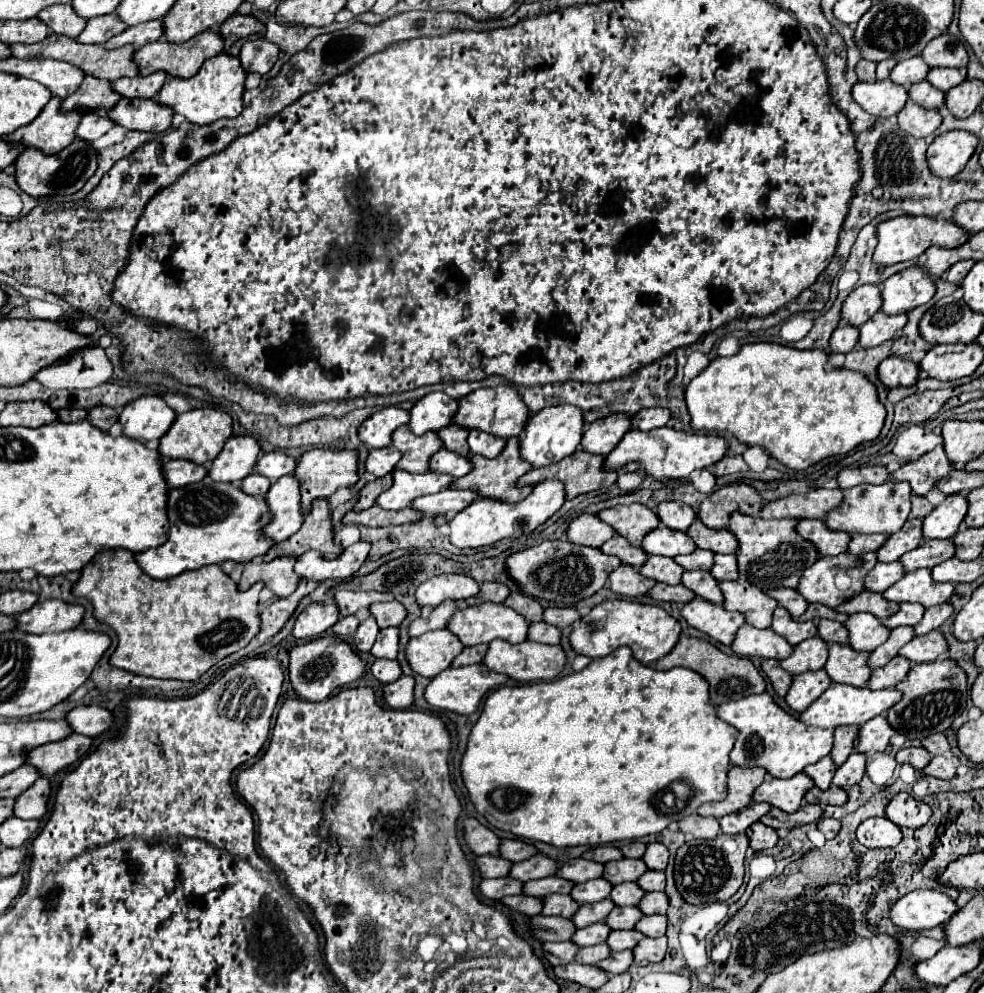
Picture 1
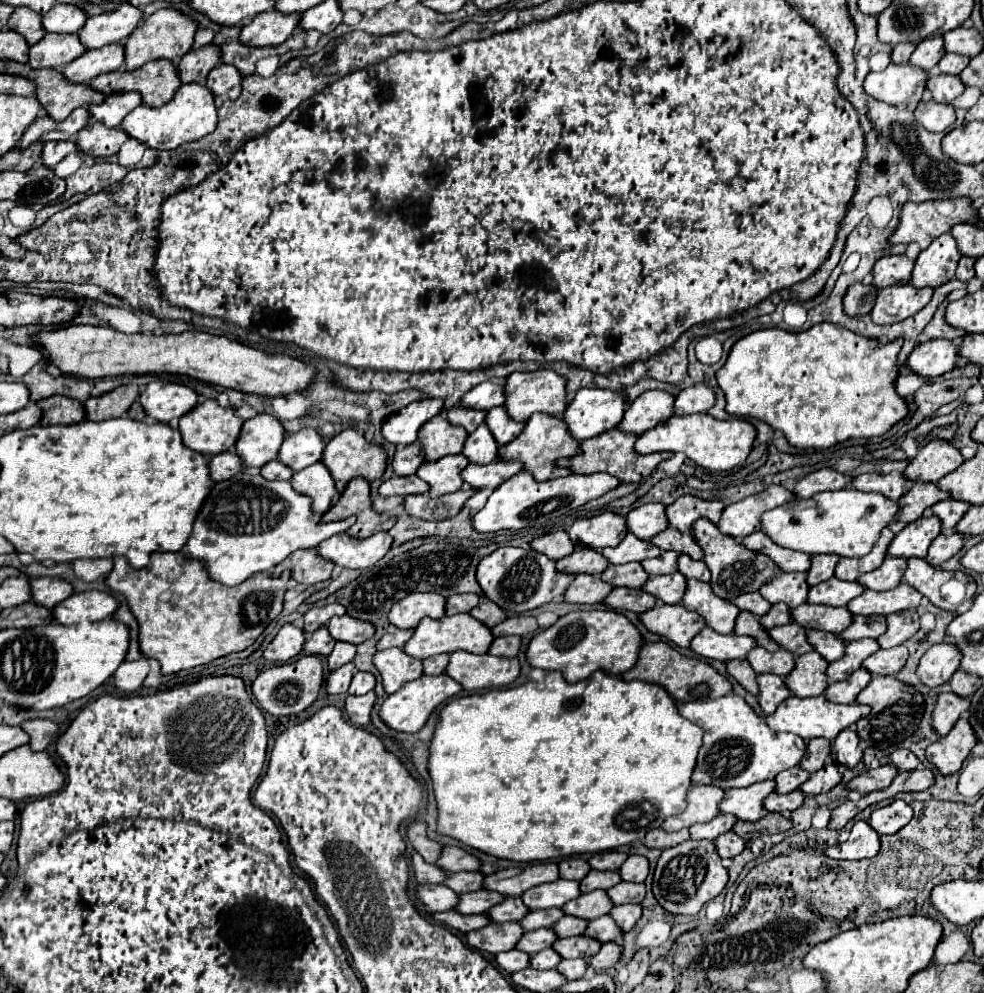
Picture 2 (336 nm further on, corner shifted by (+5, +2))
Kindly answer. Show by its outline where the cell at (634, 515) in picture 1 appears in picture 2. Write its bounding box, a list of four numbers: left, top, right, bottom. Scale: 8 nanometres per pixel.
[568,513,626,549]

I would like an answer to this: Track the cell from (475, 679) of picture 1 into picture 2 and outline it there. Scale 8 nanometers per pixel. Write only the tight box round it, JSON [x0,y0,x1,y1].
[378,673,462,733]

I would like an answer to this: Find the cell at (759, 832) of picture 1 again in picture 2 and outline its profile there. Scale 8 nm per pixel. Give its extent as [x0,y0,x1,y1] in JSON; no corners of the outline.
[714,831,746,859]

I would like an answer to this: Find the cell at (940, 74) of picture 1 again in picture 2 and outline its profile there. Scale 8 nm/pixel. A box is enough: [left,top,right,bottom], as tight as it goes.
[938,53,968,71]

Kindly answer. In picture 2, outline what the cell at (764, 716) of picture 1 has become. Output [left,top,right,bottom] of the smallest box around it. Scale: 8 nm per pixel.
[678,695,806,789]

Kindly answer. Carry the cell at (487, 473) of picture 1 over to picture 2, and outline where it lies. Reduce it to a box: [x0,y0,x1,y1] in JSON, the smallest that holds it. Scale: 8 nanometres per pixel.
[498,413,580,481]

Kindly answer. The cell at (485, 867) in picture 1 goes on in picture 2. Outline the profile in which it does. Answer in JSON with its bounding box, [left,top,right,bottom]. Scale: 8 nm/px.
[412,853,448,885]

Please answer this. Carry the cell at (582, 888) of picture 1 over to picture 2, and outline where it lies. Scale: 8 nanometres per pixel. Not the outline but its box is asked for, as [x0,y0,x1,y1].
[522,881,578,911]

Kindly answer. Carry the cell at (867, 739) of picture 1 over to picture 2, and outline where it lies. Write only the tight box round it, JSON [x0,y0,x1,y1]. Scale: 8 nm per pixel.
[832,729,862,767]

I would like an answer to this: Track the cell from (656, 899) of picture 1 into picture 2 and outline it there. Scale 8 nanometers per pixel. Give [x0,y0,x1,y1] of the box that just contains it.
[608,905,642,933]

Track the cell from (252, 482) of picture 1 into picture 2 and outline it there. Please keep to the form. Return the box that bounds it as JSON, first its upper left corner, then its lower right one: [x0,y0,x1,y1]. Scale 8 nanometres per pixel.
[262,459,294,479]

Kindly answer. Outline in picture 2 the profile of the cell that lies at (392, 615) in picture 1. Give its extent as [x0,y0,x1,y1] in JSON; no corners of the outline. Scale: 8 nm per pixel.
[328,617,374,643]

